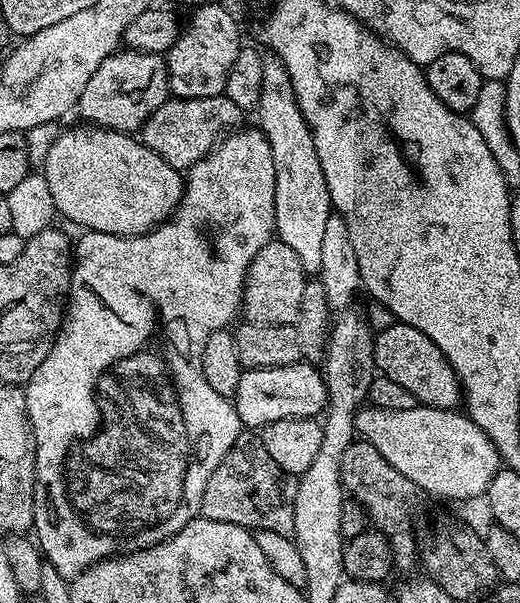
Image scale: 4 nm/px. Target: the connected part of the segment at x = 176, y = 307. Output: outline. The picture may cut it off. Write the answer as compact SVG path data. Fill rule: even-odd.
M239 127L234 131L228 132L211 152L205 154L196 165L192 165L190 169L186 170L183 196L180 198L178 205L176 205L175 212L167 220L155 226L154 229L150 229L148 233L139 233L135 237L118 237L117 235L109 235L108 233L83 231L78 234L80 236L79 241L77 237L77 240L74 242L71 292L69 300L65 305L65 320L60 325L58 333L55 334L51 342L49 355L45 355L41 367L37 367L37 371L33 371L33 375L27 380L25 386L27 394L27 418L31 424L31 439L35 443L35 523L33 526L33 537L37 542L39 551L45 558L46 564L57 567L59 574L68 579L76 577L78 573L85 571L93 563L103 561L107 557L118 557L125 553L137 553L141 549L153 547L157 543L164 541L166 537L172 537L174 533L181 531L181 527L185 527L185 523L189 523L194 517L200 516L199 508L201 507L201 499L205 493L205 483L209 483L213 471L217 471L221 459L225 459L225 455L235 445L235 440L240 435L241 426L234 404L226 396L213 391L213 388L209 387L209 384L205 381L205 375L202 374L202 351L205 349L207 340L210 339L210 336L214 332L226 330L231 325L229 324L230 321L235 316L236 318L240 316L243 304L243 284L247 278L247 268L251 266L253 259L261 251L261 247L265 247L275 237L275 172L273 171L273 151L269 151L269 143L265 139L262 129L258 127L252 127L252 129L243 128Z

